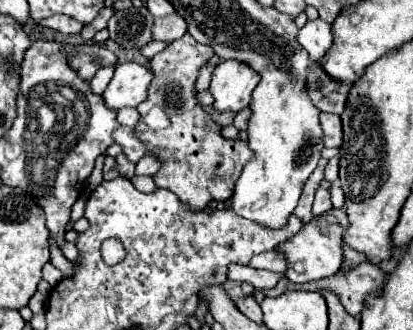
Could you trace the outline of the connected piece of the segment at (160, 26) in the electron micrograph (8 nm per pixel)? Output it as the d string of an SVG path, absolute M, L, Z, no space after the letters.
M173 13L165 19L155 19L153 39L157 39L157 41L175 41L175 39L183 37L185 31L187 31L187 25L185 25L183 17Z

